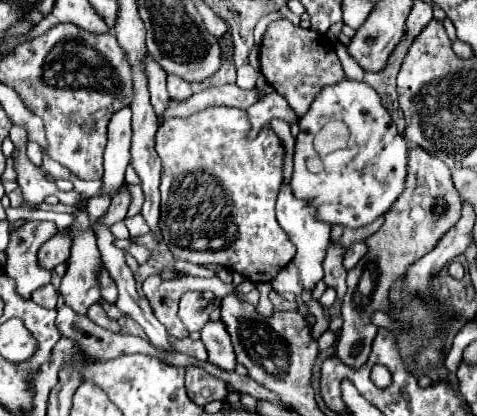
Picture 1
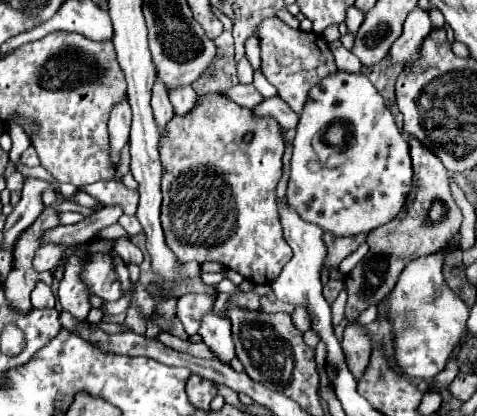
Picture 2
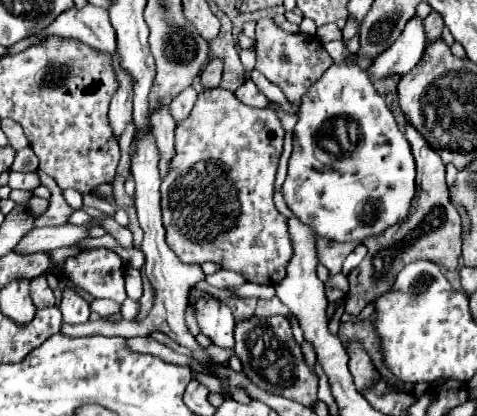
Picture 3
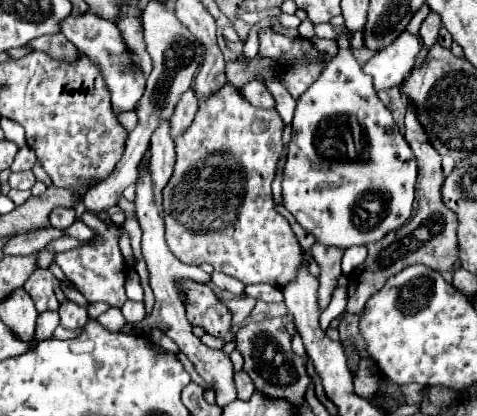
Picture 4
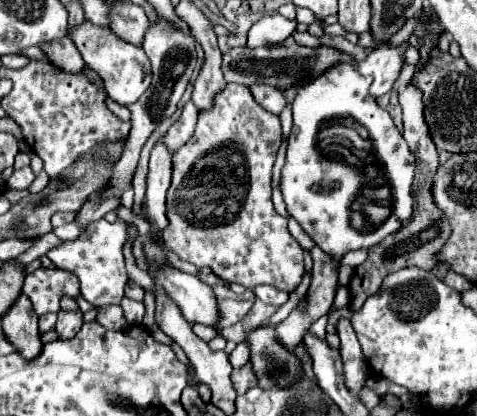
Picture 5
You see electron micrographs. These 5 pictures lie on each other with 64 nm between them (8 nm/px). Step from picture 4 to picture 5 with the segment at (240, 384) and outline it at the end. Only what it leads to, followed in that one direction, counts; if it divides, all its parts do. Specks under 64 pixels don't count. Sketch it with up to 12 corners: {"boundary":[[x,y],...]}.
{"boundary":[[252,364],[232,370],[234,390],[258,384]]}

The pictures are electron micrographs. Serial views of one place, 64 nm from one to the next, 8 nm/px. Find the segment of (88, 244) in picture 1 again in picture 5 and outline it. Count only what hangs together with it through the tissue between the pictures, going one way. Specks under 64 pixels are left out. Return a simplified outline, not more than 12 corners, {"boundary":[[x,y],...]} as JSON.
{"boundary":[[60,310],[54,332],[60,340],[76,336],[82,312]]}

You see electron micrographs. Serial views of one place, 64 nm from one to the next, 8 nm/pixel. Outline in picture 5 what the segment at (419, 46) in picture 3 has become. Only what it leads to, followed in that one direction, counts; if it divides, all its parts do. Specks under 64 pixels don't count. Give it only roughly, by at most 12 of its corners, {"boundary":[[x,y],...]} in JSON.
{"boundary":[[380,46],[358,64],[372,76],[372,98],[392,90],[404,50]]}

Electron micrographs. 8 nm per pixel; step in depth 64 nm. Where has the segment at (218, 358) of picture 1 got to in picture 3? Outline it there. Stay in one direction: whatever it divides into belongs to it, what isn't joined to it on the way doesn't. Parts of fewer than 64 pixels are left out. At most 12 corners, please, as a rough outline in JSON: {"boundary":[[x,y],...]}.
{"boundary":[[206,292],[190,304],[202,334],[232,348],[232,310]]}

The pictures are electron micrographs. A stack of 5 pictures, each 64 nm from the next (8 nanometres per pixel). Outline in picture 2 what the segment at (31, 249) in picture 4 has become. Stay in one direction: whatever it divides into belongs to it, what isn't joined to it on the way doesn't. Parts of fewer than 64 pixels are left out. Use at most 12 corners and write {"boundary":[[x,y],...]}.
{"boundary":[[104,206],[72,226],[40,236],[42,244],[66,248],[94,240],[104,226],[116,224],[120,206]]}

